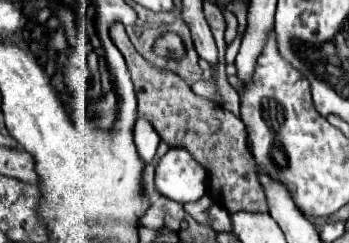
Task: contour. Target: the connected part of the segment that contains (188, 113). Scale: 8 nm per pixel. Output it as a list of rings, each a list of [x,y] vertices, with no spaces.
[[[114,24],[110,36],[118,50],[124,54],[126,64],[132,74],[132,82],[138,98],[138,116],[146,118],[162,142],[170,148],[186,148],[196,162],[200,162],[206,170],[208,180],[208,196],[214,202],[220,202],[230,214],[240,210],[244,212],[268,212],[264,186],[260,186],[256,164],[250,154],[248,136],[244,122],[238,116],[224,110],[222,106],[214,106],[210,100],[192,94],[192,88],[172,70],[158,68],[146,62],[132,46],[126,36],[122,24]]]

